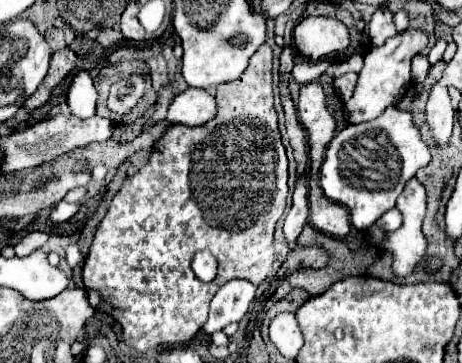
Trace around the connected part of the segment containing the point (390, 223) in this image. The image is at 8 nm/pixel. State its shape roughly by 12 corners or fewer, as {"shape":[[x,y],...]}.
{"shape":[[399,209],[385,211],[377,225],[395,231],[403,223]]}

